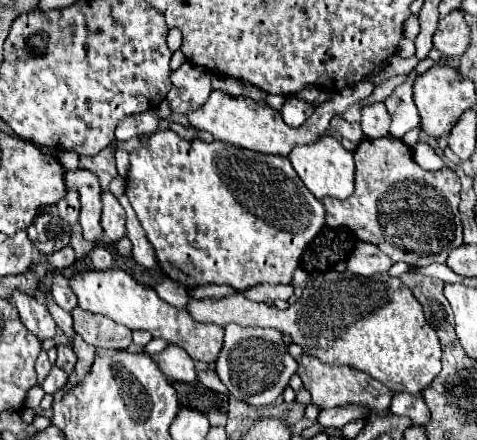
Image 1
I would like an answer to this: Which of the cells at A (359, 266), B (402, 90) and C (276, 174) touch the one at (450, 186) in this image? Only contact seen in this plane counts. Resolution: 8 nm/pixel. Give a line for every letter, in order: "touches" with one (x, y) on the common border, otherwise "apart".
A: touches (378, 247)
B: touches (393, 136)
C: touches (324, 211)

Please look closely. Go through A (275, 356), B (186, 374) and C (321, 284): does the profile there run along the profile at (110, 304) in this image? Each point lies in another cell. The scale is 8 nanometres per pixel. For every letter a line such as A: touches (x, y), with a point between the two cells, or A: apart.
A: touches (222, 345)
B: touches (183, 348)
C: touches (202, 322)

